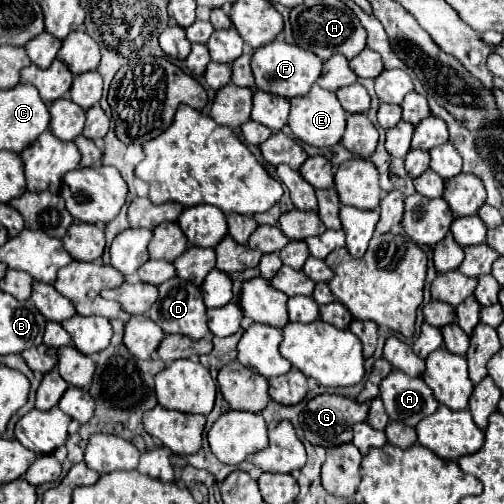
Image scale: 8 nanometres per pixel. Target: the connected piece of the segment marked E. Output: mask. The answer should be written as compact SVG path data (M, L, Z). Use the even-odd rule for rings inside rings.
M312 84L310 92L306 96L292 98L290 104L292 104L292 108L290 108L290 116L288 116L288 126L292 128L292 132L298 140L318 146L318 148L334 146L342 140L344 130L346 130L346 112L340 106L334 92L328 92L328 90L320 88L318 84Z

